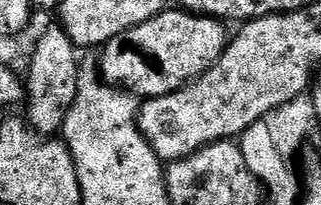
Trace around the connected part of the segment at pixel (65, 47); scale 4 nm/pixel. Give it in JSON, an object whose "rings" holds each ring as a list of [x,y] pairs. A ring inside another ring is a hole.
{"rings":[[[53,22],[40,36],[34,46],[34,52],[28,66],[28,78],[25,79],[26,120],[37,134],[53,137],[59,133],[65,122],[65,116],[77,95],[80,58],[75,47],[66,36],[64,27]]]}

